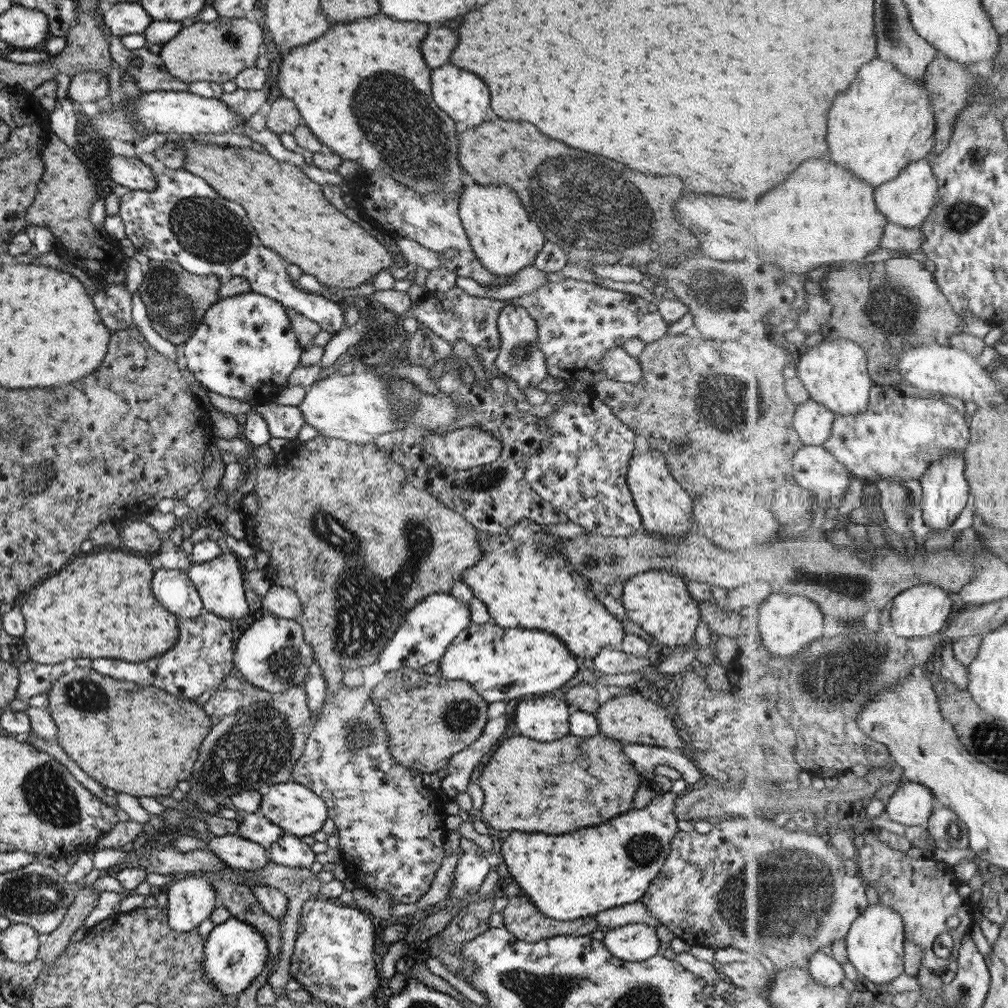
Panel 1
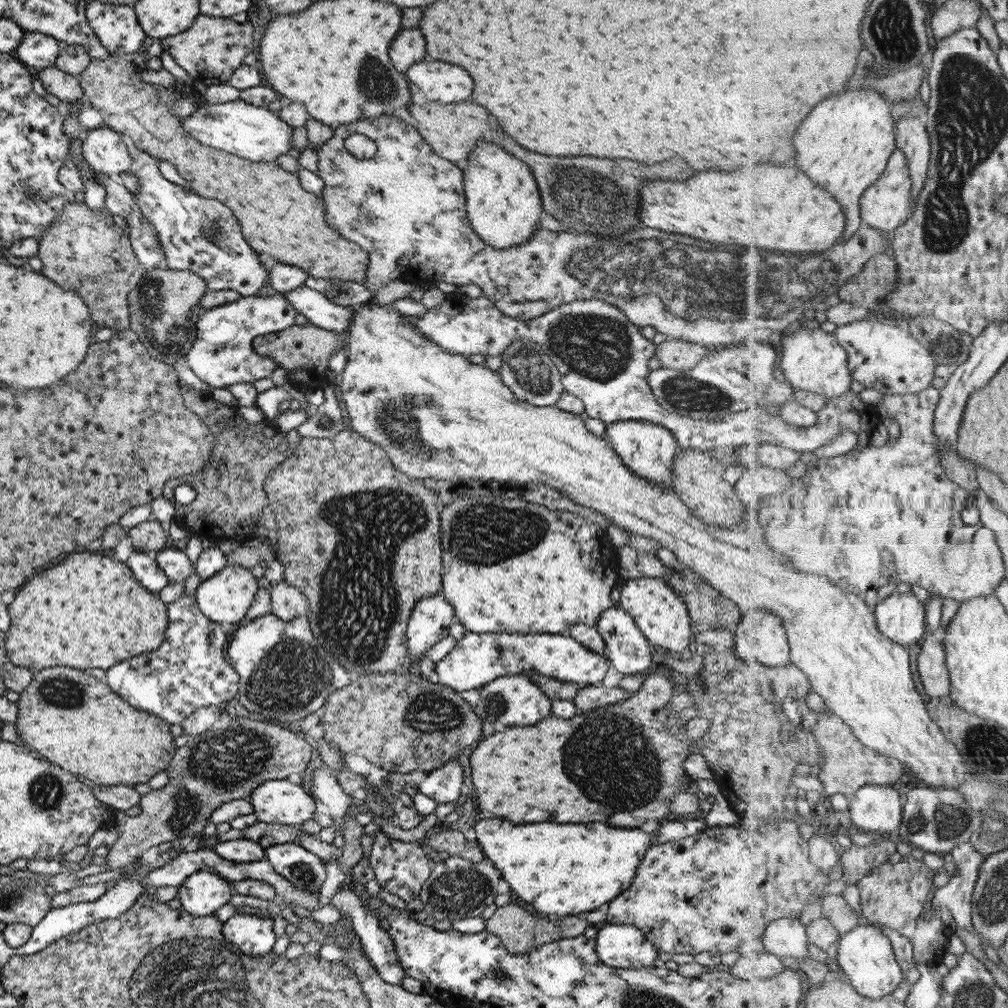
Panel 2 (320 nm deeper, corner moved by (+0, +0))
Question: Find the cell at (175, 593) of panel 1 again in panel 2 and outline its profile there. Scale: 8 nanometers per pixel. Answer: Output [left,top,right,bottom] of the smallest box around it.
[125,551,169,593]

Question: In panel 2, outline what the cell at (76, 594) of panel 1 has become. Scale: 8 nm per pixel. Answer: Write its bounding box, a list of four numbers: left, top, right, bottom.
[4,552,167,672]

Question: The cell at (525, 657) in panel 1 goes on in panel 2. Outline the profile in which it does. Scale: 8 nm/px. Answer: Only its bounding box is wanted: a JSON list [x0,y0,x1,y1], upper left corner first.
[433,632,607,693]

